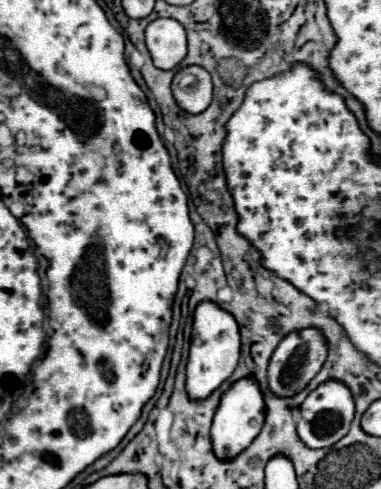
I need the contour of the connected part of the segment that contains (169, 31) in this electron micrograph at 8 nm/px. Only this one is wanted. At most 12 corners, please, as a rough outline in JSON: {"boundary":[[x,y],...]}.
{"boundary":[[157,18],[145,30],[153,64],[173,70],[187,54],[185,28]]}

